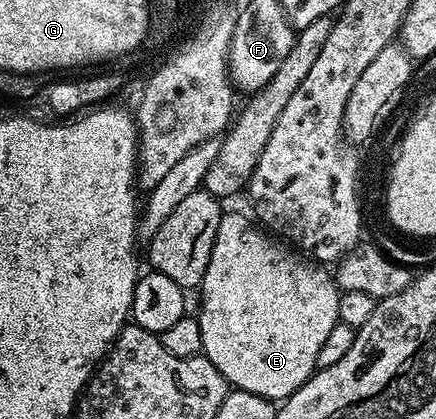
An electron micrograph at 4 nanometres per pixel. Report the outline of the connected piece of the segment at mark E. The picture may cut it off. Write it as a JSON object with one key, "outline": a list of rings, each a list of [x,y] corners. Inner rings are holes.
{"outline":[[[224,212],[217,227],[217,239],[213,239],[209,267],[201,286],[203,302],[197,310],[203,344],[202,356],[207,357],[209,363],[217,367],[217,371],[221,371],[228,386],[261,395],[272,403],[282,403],[315,374],[317,355],[321,347],[325,347],[329,331],[333,331],[333,327],[339,324],[341,290],[336,278],[329,277],[322,264],[280,243],[248,217],[243,213]]]}

